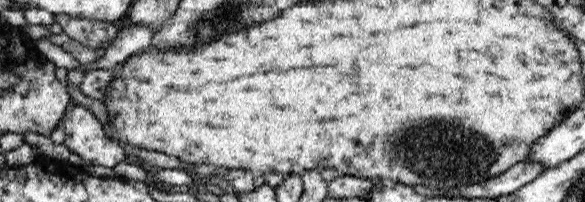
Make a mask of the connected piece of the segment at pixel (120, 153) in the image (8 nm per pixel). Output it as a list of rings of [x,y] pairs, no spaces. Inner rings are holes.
[[[77,104],[65,114],[63,123],[63,144],[88,164],[113,169],[117,164],[127,162],[128,154],[118,141],[109,137],[105,126],[89,109]]]

